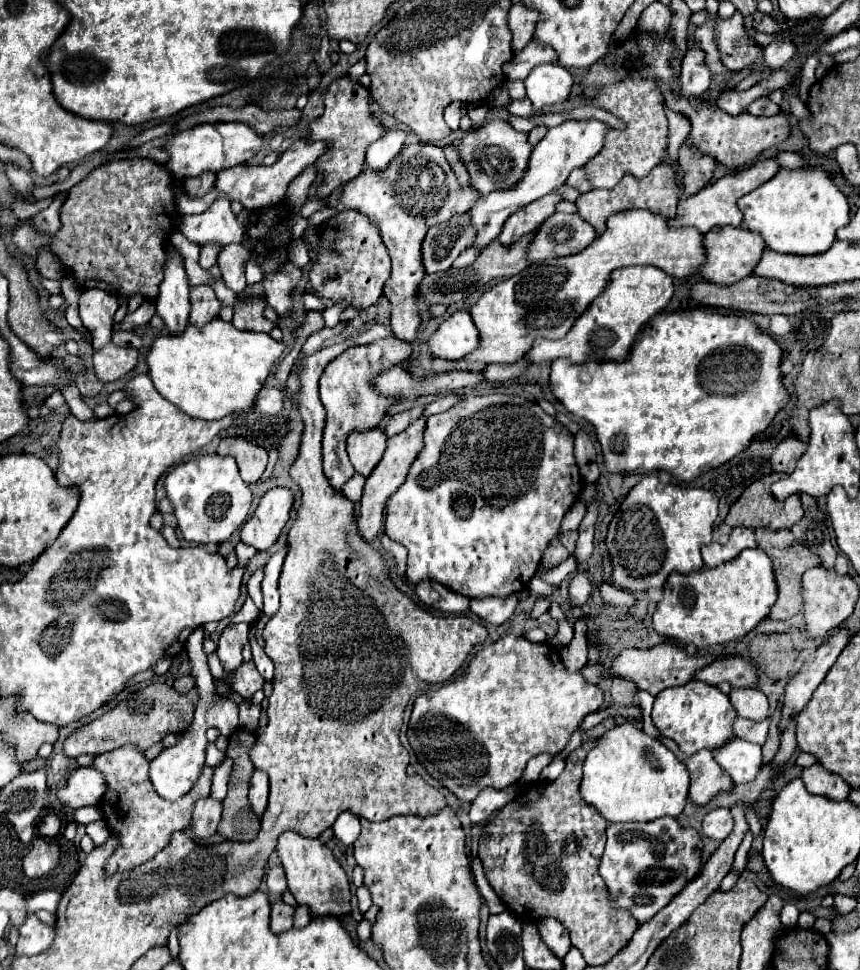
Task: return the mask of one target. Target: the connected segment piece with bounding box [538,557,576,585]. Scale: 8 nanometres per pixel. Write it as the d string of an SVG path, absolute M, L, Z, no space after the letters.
M568 557L564 563L552 567L552 569L546 569L546 571L538 571L538 577L548 583L548 585L560 585L570 573L576 571L576 561L572 557Z

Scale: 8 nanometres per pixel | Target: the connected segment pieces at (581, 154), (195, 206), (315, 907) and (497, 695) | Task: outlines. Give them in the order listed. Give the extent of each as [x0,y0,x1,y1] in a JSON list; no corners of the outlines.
[[454,119,608,269],[174,139,326,214],[276,831,350,917],[408,635,604,801]]

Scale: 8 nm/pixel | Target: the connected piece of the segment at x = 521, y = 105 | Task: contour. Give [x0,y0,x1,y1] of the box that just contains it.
[508,99,536,119]

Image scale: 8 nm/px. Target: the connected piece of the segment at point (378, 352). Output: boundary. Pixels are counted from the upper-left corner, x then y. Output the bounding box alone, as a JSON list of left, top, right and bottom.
[320,337,412,493]

